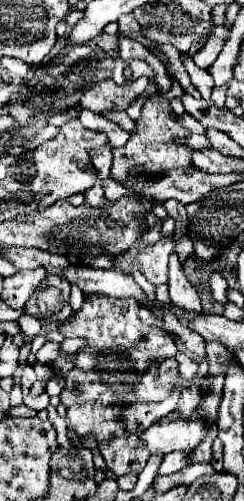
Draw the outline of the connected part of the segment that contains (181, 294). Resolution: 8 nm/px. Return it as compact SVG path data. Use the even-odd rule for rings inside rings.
M172 253L170 257L168 289L170 289L170 301L182 307L184 313L202 313L202 301L200 301L198 289L186 279L176 253Z

